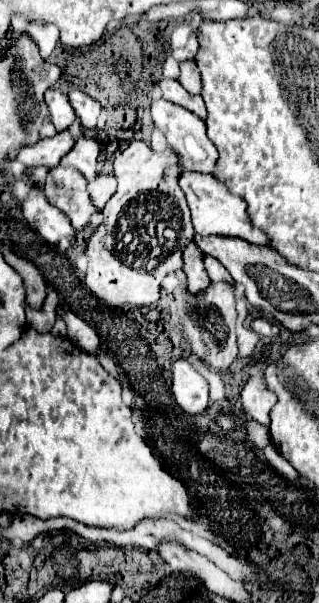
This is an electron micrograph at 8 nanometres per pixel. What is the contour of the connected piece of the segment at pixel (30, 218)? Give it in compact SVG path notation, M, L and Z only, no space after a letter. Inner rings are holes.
M30 189L26 201L22 201L24 219L34 231L38 231L50 245L56 245L60 239L74 239L76 231L68 223L68 217L56 209L40 189Z

